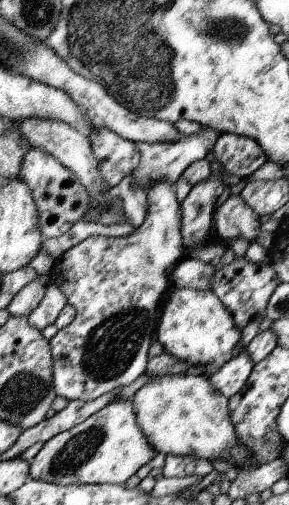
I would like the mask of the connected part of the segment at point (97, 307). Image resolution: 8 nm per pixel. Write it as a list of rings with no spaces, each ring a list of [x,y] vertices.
[[[168,182],[150,186],[146,220],[128,237],[92,235],[55,259],[49,273],[50,283],[62,290],[66,300],[76,309],[76,316],[49,340],[53,358],[50,387],[54,394],[69,401],[93,401],[118,386],[132,384],[138,376],[145,374],[147,352],[156,340],[163,302],[172,288],[170,272],[188,252],[181,233],[181,201],[176,196],[175,186]]]

